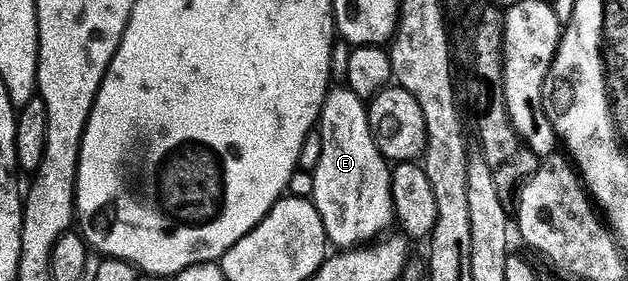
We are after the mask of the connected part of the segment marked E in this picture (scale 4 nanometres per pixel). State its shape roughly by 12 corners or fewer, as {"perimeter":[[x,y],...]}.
{"perimeter":[[329,88],[310,200],[347,251],[396,219],[365,100]]}

